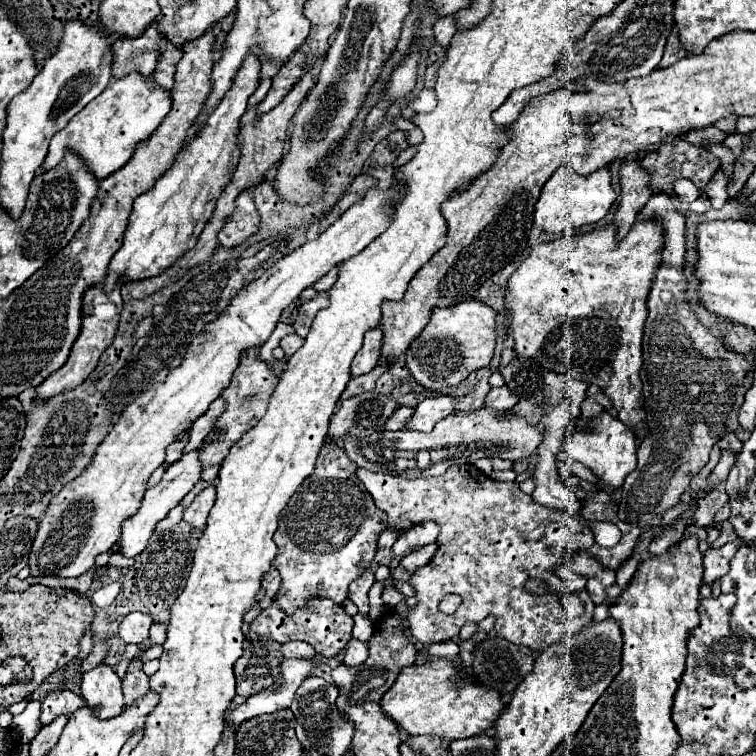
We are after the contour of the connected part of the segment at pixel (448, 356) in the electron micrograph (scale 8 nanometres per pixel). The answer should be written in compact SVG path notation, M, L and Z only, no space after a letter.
M465 301L453 307L433 309L431 321L405 353L407 367L417 383L431 391L443 391L445 387L459 385L471 371L487 367L495 349L495 317L497 313L481 301Z

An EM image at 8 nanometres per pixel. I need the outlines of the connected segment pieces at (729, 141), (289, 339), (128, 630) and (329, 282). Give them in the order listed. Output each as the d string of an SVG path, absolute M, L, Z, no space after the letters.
M731 134L723 141L724 145L727 145L734 155L739 156L742 152L743 144L748 141L747 134Z
M296 333L285 336L281 339L279 346L284 350L285 355L293 355L304 343L304 339Z
M129 613L119 625L119 637L125 643L143 643L149 635L153 619L145 613Z
M337 265L337 267L333 267L325 277L321 277L321 279L315 283L315 289L317 289L317 291L327 291L329 287L333 287L333 283L335 283L337 275L339 275L339 265Z

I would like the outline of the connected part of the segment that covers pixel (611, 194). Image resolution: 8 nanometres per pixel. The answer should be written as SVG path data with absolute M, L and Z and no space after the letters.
M561 167L541 189L541 197L535 205L535 227L547 233L563 233L569 227L581 227L605 219L613 207L617 195L611 187L611 175L607 169L599 169L591 175L577 175L569 167Z

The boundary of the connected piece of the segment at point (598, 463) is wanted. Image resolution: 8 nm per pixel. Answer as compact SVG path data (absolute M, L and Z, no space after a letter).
M601 411L593 419L597 419L597 423L593 423L593 431L575 431L563 441L563 451L567 451L573 461L581 461L583 465L587 465L601 479L597 485L599 489L621 487L625 477L637 467L635 431L625 423L619 423L619 419L613 417L609 411Z

